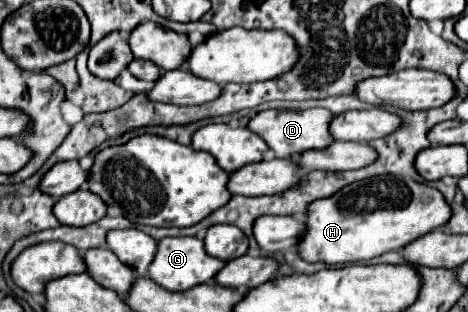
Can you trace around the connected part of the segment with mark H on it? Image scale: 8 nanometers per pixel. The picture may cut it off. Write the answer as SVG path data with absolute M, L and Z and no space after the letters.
M374 176L352 182L340 192L308 204L306 232L296 244L296 250L306 262L332 266L370 260L384 252L402 250L430 230L442 228L450 220L450 214L444 196L432 186L402 176Z

